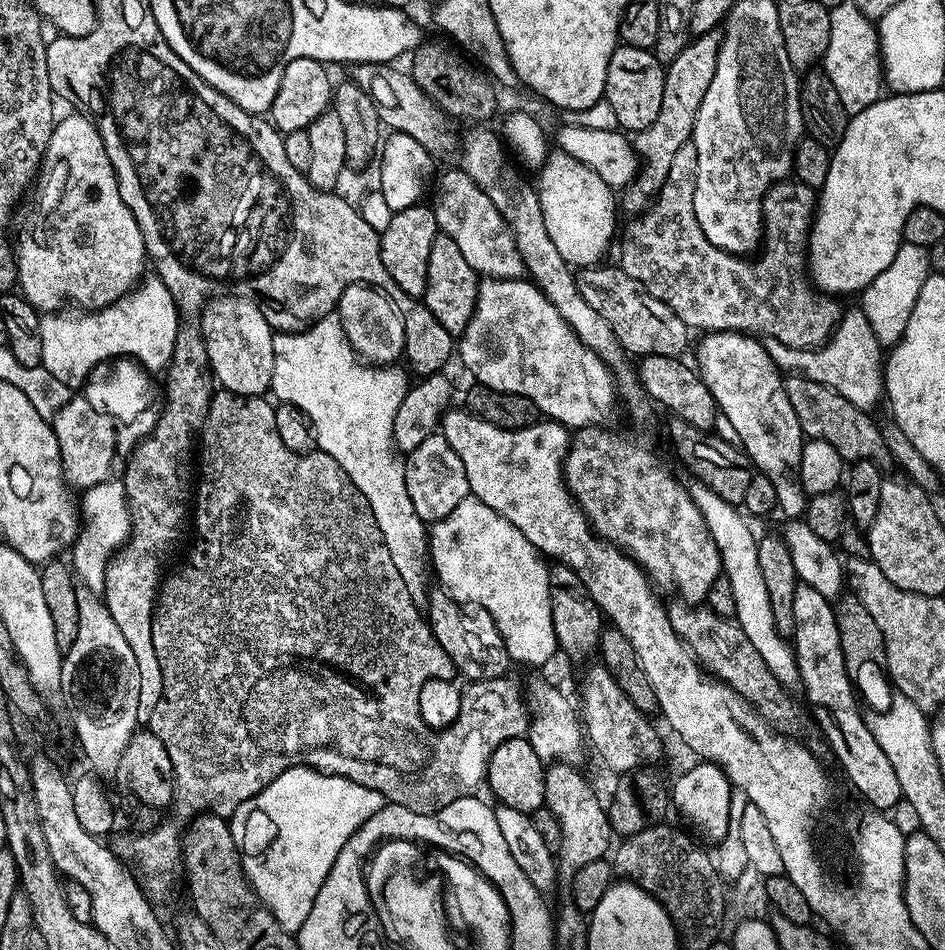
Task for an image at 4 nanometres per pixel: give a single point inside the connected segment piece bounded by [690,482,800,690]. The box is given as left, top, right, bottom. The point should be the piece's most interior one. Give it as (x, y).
(737, 544)

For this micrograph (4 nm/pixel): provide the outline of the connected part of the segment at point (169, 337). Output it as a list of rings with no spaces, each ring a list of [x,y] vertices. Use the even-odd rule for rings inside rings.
[[[155,274],[143,277],[135,290],[117,304],[99,310],[61,310],[41,315],[42,365],[59,381],[76,390],[89,379],[91,368],[111,356],[128,356],[152,374],[167,369],[176,348],[176,336],[182,330],[176,299]]]

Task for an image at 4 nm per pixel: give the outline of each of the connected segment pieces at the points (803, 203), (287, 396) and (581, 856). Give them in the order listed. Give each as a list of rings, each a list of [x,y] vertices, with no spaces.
[[[686,143],[678,154],[674,154],[670,174],[654,203],[647,212],[633,219],[636,221],[629,226],[620,244],[619,268],[630,274],[630,278],[642,282],[644,289],[654,294],[654,298],[666,302],[666,306],[670,306],[670,310],[674,310],[674,314],[678,314],[678,318],[682,318],[690,330],[701,328],[699,331],[704,334],[727,331],[755,334],[760,338],[777,340],[791,348],[818,348],[821,344],[827,344],[828,337],[836,331],[842,319],[842,307],[839,299],[817,291],[806,275],[808,233],[812,231],[812,218],[816,215],[817,189],[795,178],[773,184],[762,201],[762,251],[755,258],[745,258],[714,246],[706,234],[702,234],[702,226],[698,226],[692,205],[693,183],[694,153],[691,143]]]
[[[336,314],[323,316],[321,320],[314,322],[310,327],[304,328],[300,332],[276,332],[272,341],[274,342],[274,378],[270,389],[271,395],[276,395],[275,399],[279,403],[298,406],[298,410],[302,410],[310,418],[316,435],[316,448],[330,454],[330,458],[334,458],[334,462],[338,462],[338,466],[342,466],[342,470],[346,470],[350,482],[354,482],[354,486],[358,490],[362,490],[362,494],[366,494],[366,502],[370,502],[370,510],[374,510],[378,530],[382,530],[382,538],[386,538],[386,547],[389,548],[390,554],[394,558],[394,567],[397,568],[398,574],[402,574],[402,582],[406,582],[406,590],[410,590],[410,598],[414,598],[414,602],[418,605],[427,605],[430,591],[428,592],[428,570],[426,568],[426,550],[428,548],[428,536],[424,533],[426,522],[422,518],[418,518],[418,514],[414,510],[414,502],[410,502],[410,494],[404,485],[404,460],[400,458],[395,460],[392,457],[392,452],[394,453],[394,441],[392,439],[394,414],[398,414],[398,406],[402,406],[402,398],[406,398],[408,393],[410,387],[409,373],[403,367],[400,369],[400,366],[373,366],[361,360],[358,353],[350,346],[350,342],[346,338],[346,330],[342,326],[339,315]]]
[[[552,766],[544,774],[544,807],[552,811],[554,818],[558,818],[558,826],[562,830],[558,872],[564,878],[573,876],[579,868],[586,866],[586,862],[605,859],[614,844],[608,809],[602,800],[600,804],[591,782],[578,771],[574,766]]]

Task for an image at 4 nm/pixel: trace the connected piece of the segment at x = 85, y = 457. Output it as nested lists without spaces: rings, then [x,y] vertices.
[[[82,394],[73,395],[52,419],[60,457],[63,459],[64,479],[78,490],[111,479],[123,469],[136,445],[152,432],[154,424],[155,417],[149,411],[137,416],[132,422],[124,422],[94,410]]]

